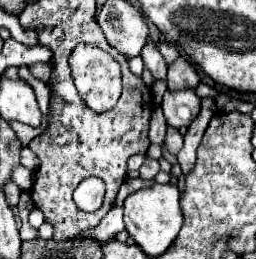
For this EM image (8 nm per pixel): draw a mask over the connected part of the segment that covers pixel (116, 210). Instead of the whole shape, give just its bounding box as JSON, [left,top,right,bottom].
[80,207,124,243]

